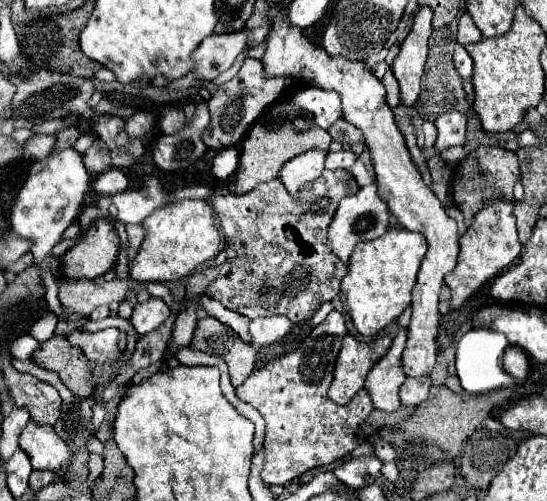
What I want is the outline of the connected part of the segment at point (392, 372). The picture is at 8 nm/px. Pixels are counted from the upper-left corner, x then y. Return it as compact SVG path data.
M399 327L399 333L393 339L389 351L381 357L381 361L369 371L365 379L365 389L369 391L375 409L391 413L401 405L399 387L405 381L405 373L401 365L405 341L407 341L407 329Z

